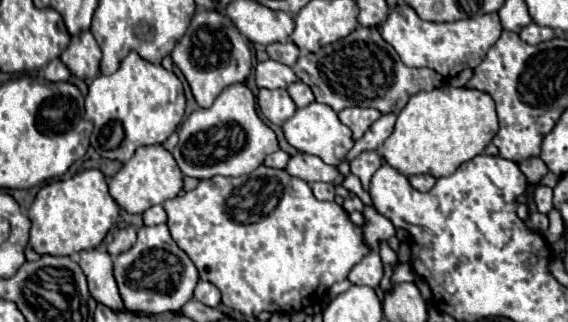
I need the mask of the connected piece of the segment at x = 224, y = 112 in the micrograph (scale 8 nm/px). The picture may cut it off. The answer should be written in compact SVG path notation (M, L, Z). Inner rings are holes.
M231 84L227 86L217 100L213 102L211 108L199 108L195 110L179 128L179 142L173 148L173 158L179 164L181 172L185 176L193 176L197 180L209 180L213 176L243 176L253 172L257 166L263 164L265 156L273 154L279 150L279 142L275 132L259 118L257 108L255 108L255 96L245 84Z

